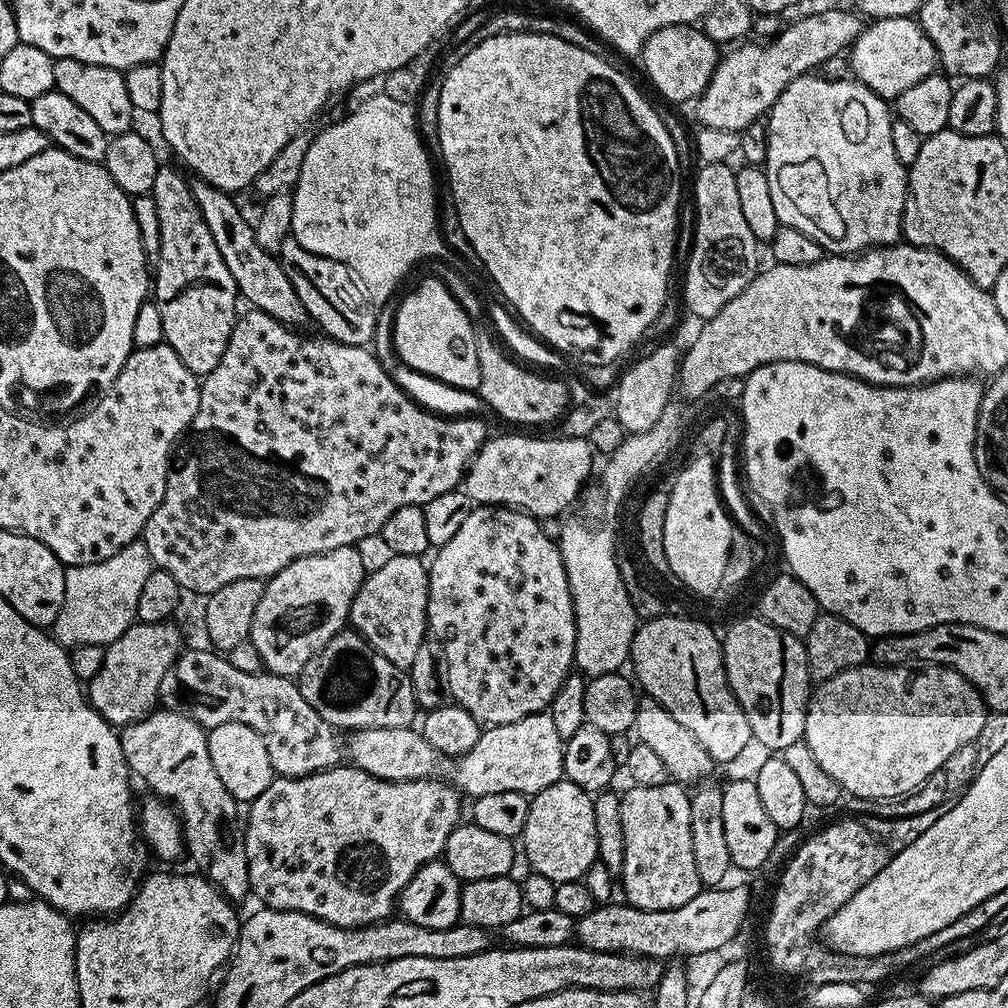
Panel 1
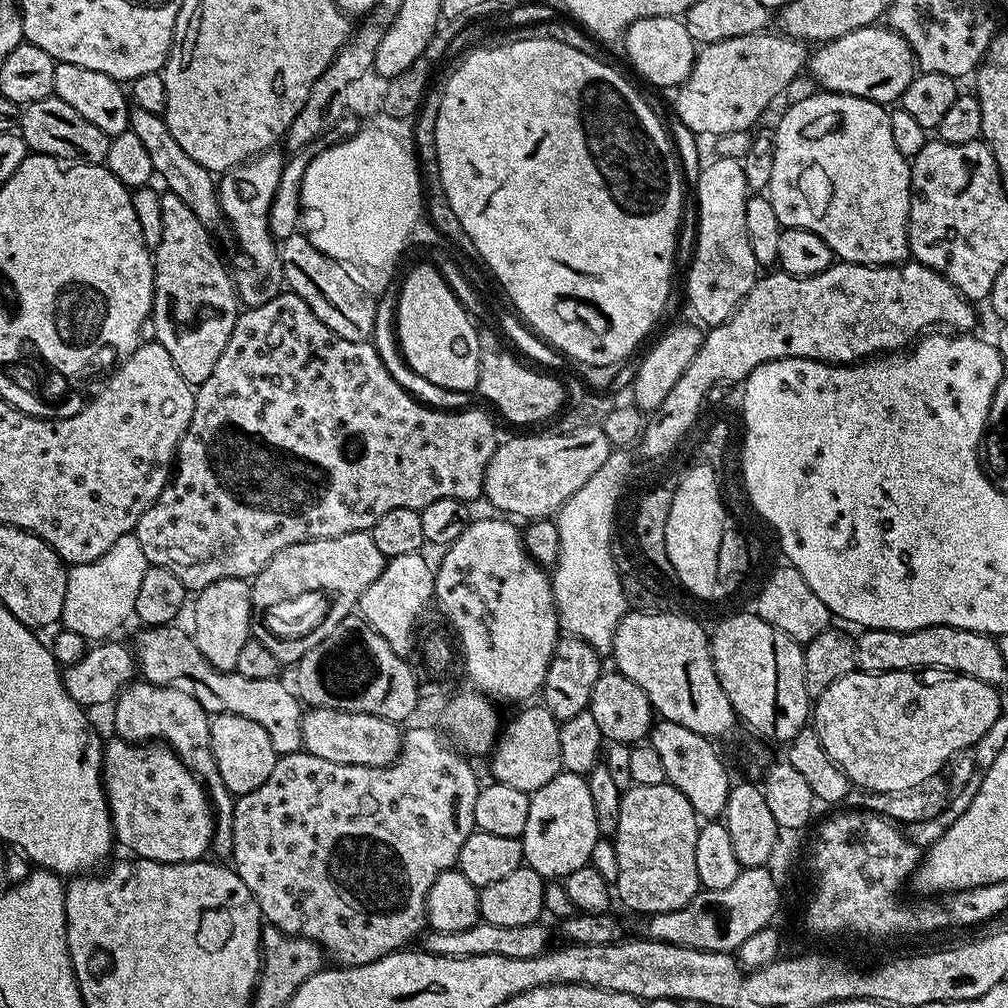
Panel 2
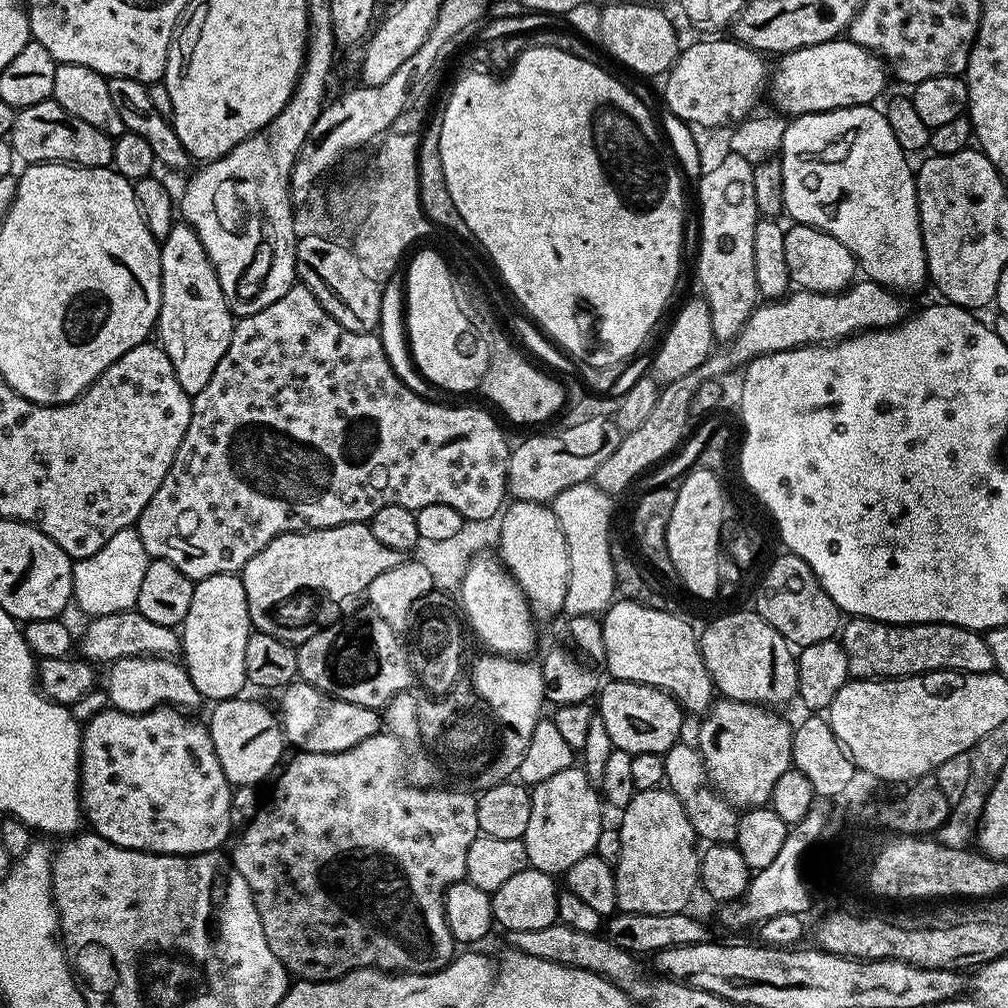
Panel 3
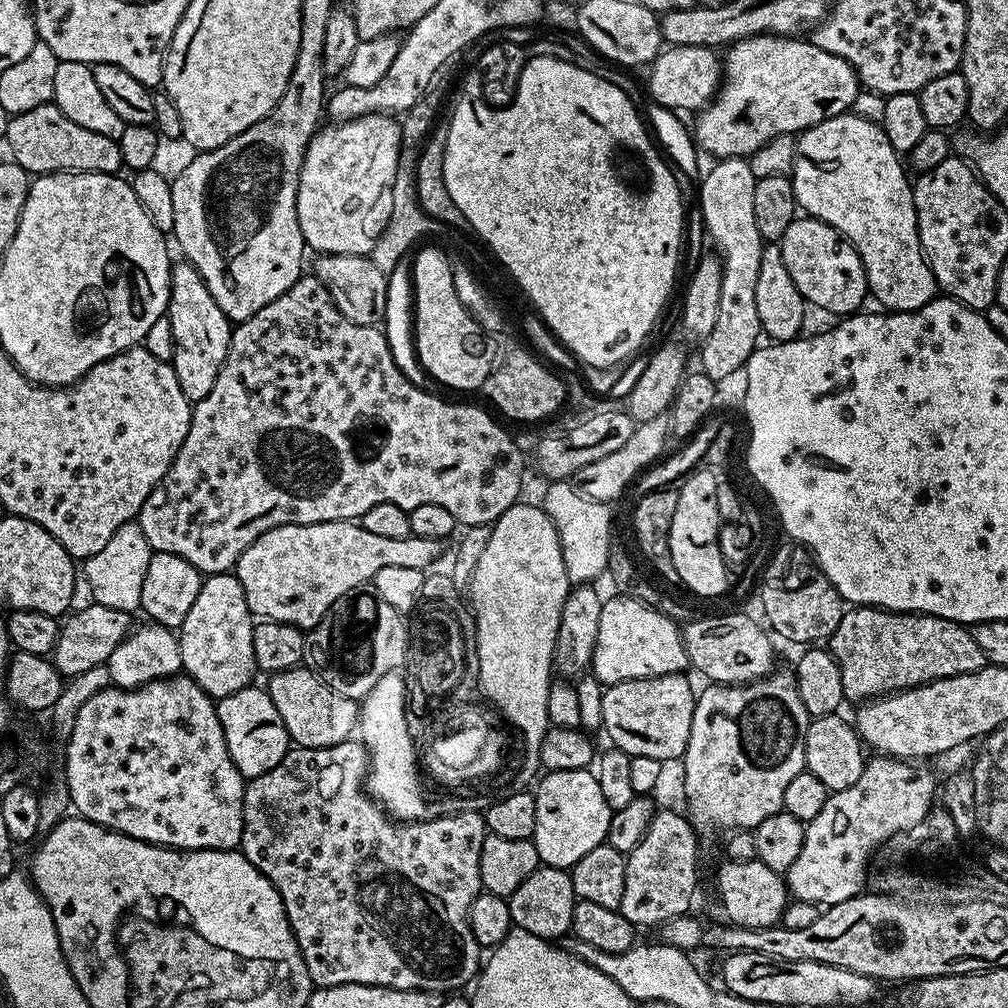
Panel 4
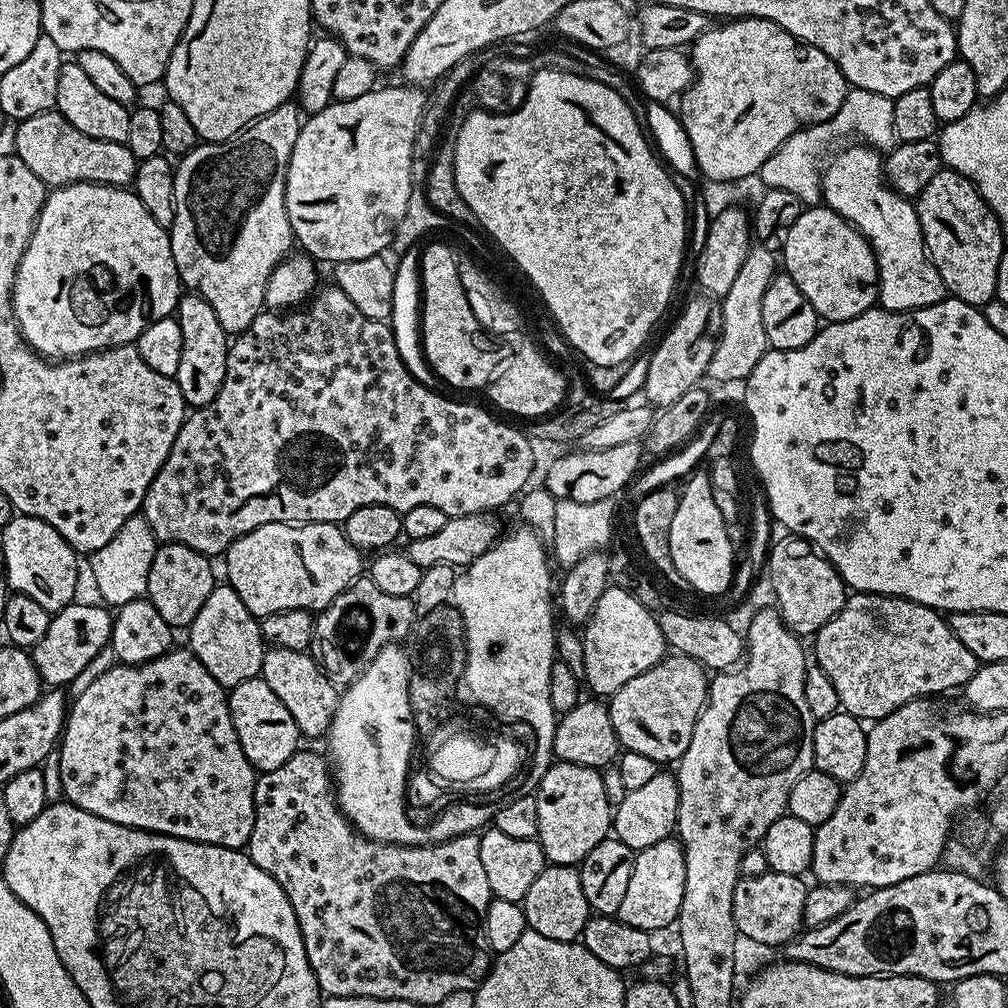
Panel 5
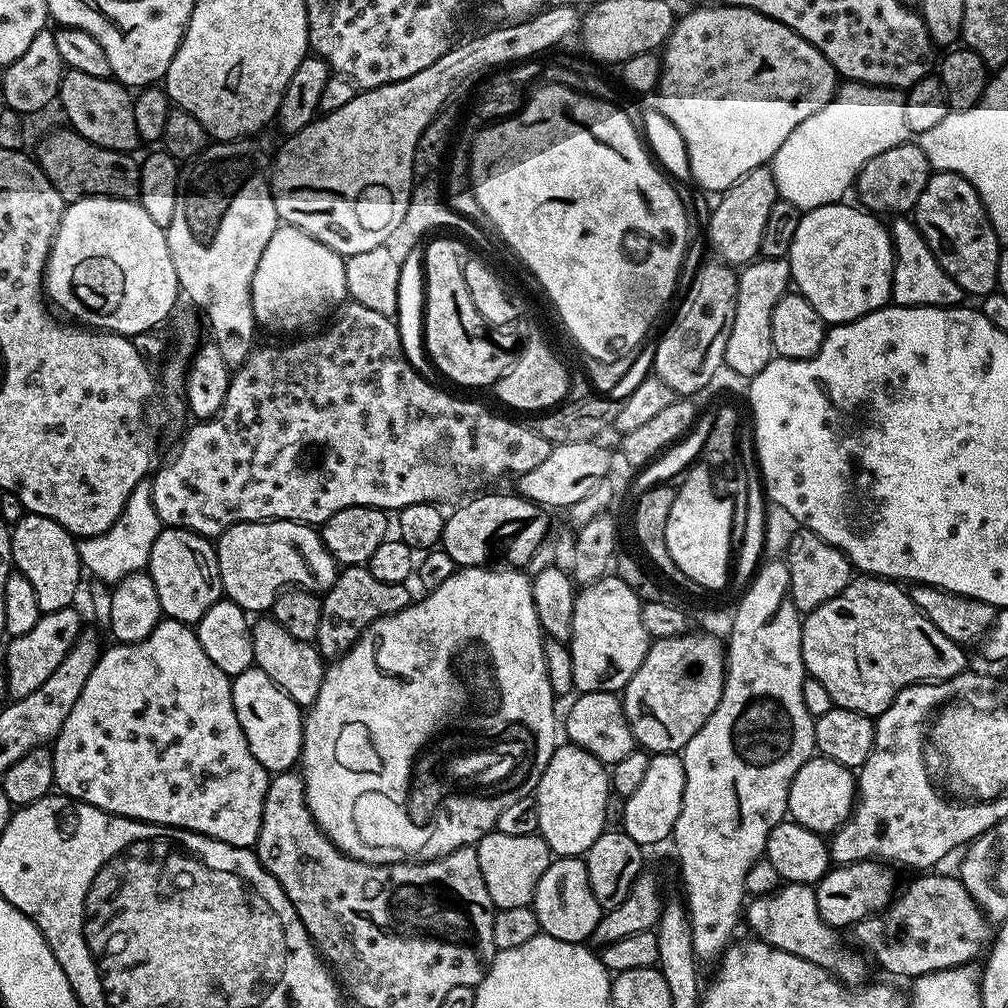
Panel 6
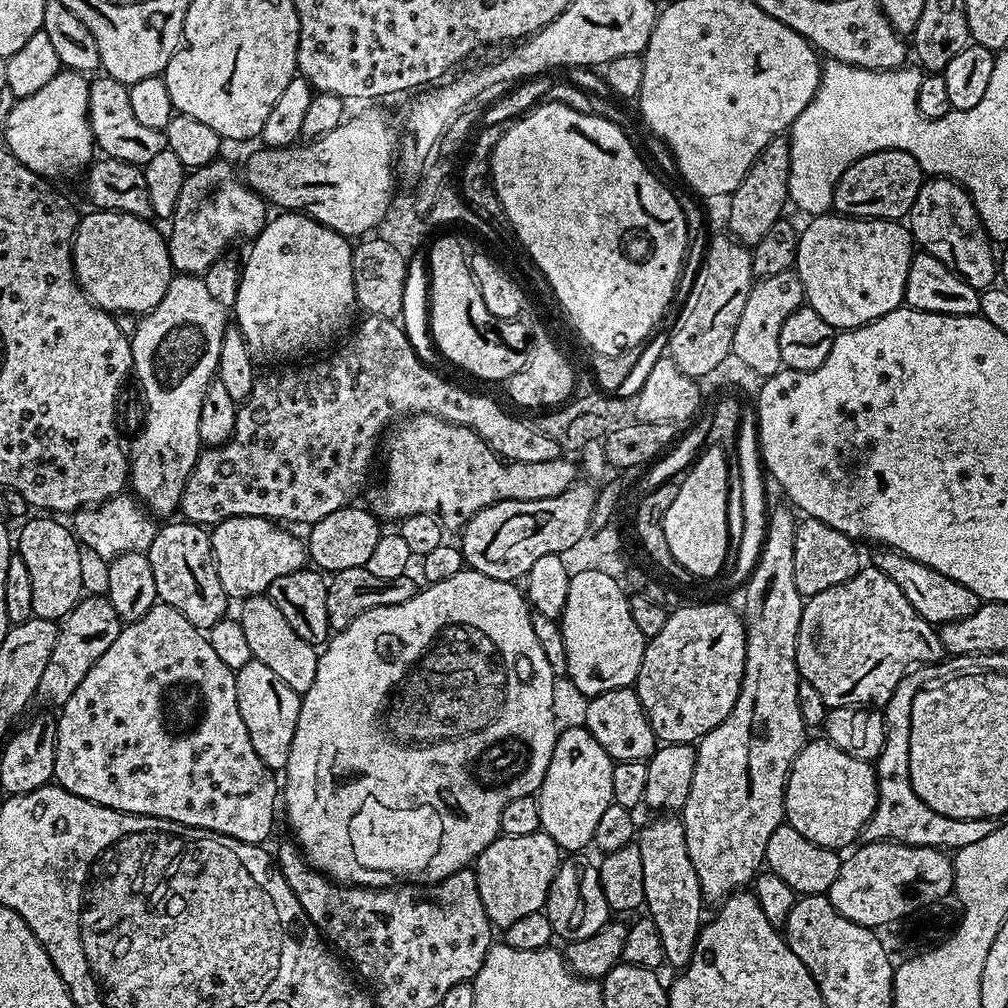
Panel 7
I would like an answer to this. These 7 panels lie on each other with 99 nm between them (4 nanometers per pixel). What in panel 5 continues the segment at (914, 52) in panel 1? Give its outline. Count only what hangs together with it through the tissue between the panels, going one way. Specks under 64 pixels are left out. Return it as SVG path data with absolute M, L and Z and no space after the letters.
M732 18L727 22L717 24L720 24L717 28L715 26L705 28L702 35L690 46L694 79L692 85L684 91L684 95L679 97L680 110L678 109L678 117L686 130L687 137L690 138L690 146L693 147L694 158L701 177L709 176L712 180L744 180L747 176L755 177L761 166L766 162L766 158L770 158L770 154L774 154L778 150L778 146L782 146L782 142L786 142L786 138L794 135L799 128L822 124L834 114L838 114L850 85L838 70L835 62L826 58L826 54L822 54L822 50L818 50L809 44L800 43L799 40L795 40L789 32L782 30L774 22L751 18Z

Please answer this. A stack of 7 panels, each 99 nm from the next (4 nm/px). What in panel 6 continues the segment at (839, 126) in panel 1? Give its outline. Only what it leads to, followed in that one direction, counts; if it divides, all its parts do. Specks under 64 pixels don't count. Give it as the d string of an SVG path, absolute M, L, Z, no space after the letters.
M896 218L890 224L892 234L892 249L896 255L892 271L892 300L905 308L914 306L938 306L939 308L954 308L963 305L966 293L960 289L958 282L942 270L938 258L930 250L924 236L916 229L915 223L908 218Z

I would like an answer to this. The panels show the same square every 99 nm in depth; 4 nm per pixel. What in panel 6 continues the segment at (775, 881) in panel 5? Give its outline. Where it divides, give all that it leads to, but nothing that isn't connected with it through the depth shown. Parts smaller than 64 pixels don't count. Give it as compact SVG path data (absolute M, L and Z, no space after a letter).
M785 883L773 892L749 899L746 904L746 924L747 920L749 926L756 931L753 933L764 943L778 950L786 950L798 958L806 958L806 962L822 966L849 985L860 984L858 982L864 976L865 957L855 956L850 949L844 948L840 941L841 933L831 928L818 914L816 889L813 885Z

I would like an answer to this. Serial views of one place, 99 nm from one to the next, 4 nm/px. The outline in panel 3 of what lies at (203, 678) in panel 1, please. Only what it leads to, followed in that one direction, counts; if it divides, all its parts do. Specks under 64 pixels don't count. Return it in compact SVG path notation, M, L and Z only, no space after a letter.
M135 610L94 616L87 623L84 633L81 636L79 633L78 636L78 652L80 648L79 655L83 659L95 662L97 665L101 664L100 666L107 666L113 660L131 656L172 658L182 648L177 629L158 626L158 622L150 622L150 618L142 618L142 614Z

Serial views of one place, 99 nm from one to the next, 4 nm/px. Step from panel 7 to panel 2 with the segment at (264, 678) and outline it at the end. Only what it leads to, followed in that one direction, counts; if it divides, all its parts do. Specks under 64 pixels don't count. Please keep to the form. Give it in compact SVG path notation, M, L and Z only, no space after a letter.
M225 712L211 717L212 753L218 766L218 774L222 774L222 782L228 787L233 797L245 796L250 790L258 790L266 778L270 778L270 770L274 770L278 754L272 745L270 734L258 726L250 718L242 718L238 714Z

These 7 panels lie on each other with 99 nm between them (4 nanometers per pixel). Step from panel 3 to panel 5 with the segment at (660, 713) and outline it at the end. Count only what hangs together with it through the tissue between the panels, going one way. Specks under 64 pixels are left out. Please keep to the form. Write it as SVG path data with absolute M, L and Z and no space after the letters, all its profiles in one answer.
M679 654L665 655L650 670L638 674L638 678L630 678L607 701L610 722L614 726L614 734L618 738L621 749L634 754L646 754L646 758L654 758L657 765L668 766L668 763L679 761L686 754L686 746L690 746L690 738L694 734L694 726L708 701L709 673L703 664L694 658Z

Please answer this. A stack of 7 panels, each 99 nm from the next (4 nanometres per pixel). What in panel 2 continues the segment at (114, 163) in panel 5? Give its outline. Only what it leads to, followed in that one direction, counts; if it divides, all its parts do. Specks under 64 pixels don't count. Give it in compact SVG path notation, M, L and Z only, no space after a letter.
M54 94L45 100L23 105L18 135L24 139L29 153L53 156L70 164L104 164L110 150L110 137Z

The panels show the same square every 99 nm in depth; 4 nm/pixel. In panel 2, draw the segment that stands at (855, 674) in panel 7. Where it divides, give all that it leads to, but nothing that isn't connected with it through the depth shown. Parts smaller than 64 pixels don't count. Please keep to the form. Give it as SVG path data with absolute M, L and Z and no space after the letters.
M935 624L913 632L891 632L881 628L869 628L855 637L856 667L862 672L907 672L929 666L949 668L970 678L978 678L987 684L1003 685L1006 665L1002 662L1002 650L993 637L984 632Z

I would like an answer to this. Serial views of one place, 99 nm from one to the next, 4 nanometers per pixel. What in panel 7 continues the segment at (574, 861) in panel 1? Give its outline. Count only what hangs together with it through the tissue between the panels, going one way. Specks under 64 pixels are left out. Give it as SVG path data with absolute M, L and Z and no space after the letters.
M583 726L568 728L559 733L554 742L550 766L538 793L541 829L565 853L576 854L589 847L606 806L612 804L612 765L614 761Z

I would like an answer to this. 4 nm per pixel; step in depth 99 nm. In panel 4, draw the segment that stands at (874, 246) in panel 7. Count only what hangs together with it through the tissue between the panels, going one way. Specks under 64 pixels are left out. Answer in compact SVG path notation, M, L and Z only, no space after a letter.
M795 218L786 227L779 245L794 286L811 307L813 304L824 312L833 312L836 318L853 315L865 307L864 299L867 301L870 293L864 263L841 232L821 220Z

